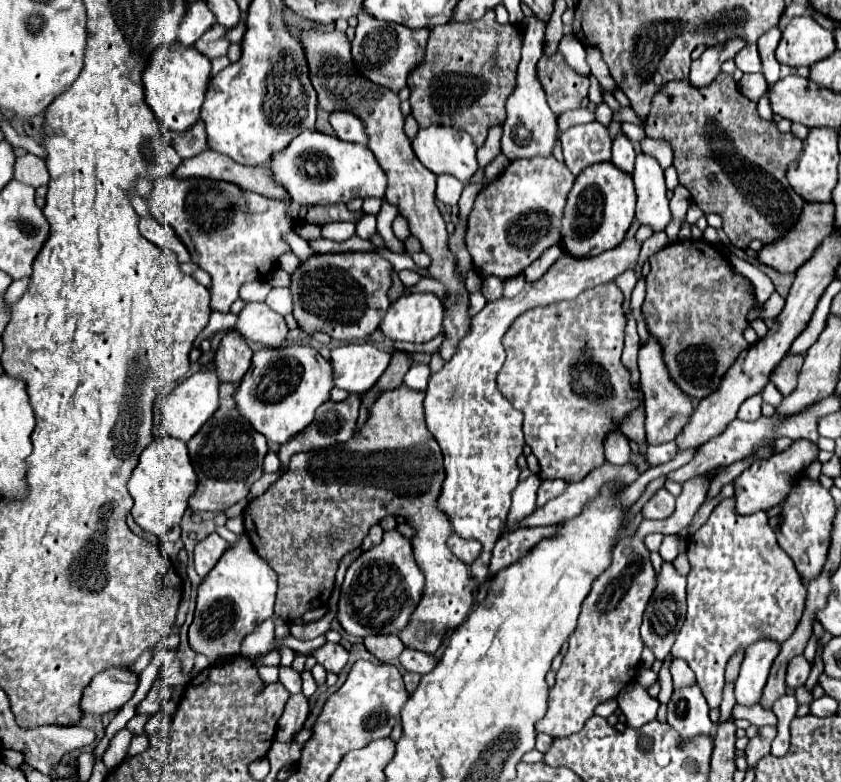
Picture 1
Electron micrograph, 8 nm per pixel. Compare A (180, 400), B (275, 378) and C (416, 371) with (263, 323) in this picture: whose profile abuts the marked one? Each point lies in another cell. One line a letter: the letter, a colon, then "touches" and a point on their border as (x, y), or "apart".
A: apart
B: touches (274, 347)
C: apart

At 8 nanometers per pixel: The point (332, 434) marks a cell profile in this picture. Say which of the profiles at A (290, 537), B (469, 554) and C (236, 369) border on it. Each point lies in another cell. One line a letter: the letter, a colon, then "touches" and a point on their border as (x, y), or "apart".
A: touches (317, 448)
B: apart
C: apart

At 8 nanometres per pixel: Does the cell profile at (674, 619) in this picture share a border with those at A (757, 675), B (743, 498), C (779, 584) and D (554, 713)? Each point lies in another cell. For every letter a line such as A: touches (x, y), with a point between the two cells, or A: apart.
A: apart
B: apart
C: touches (684, 615)
D: touches (644, 611)

